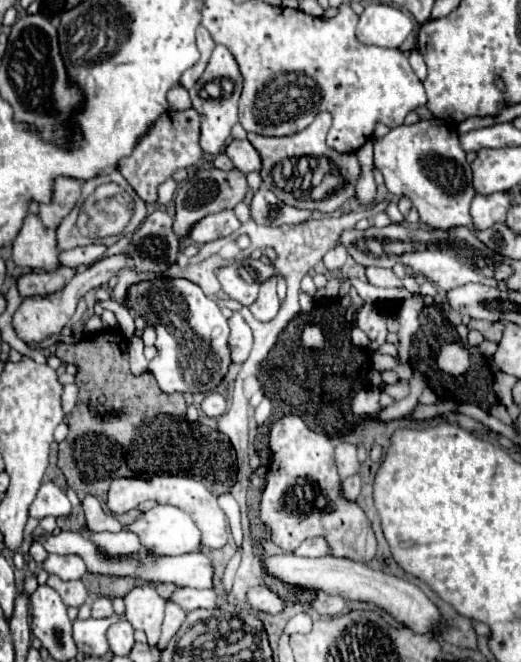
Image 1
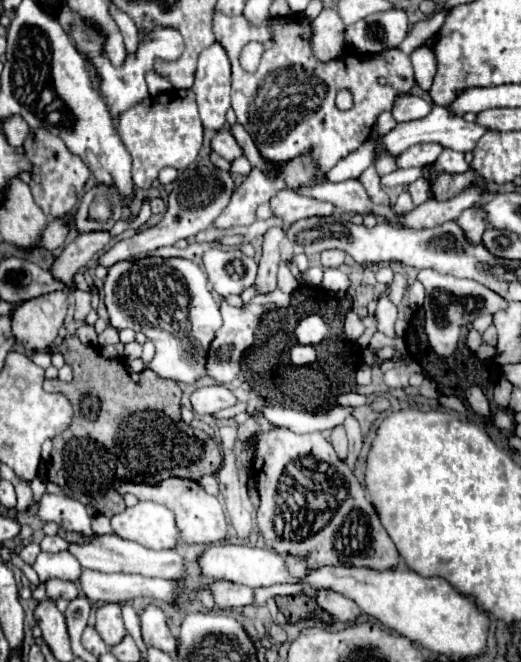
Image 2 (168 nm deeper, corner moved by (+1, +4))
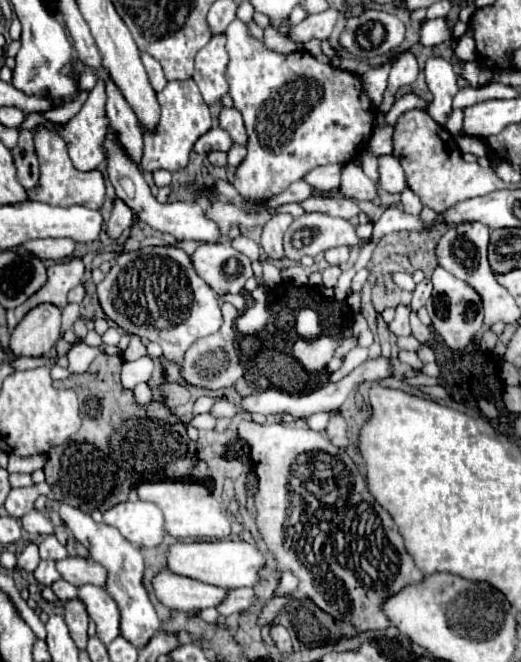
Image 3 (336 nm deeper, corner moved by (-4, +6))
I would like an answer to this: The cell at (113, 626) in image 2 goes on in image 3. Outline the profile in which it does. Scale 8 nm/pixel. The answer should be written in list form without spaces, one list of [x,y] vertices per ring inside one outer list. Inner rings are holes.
[[[93,584],[79,586],[79,600],[85,604],[89,618],[97,624],[97,638],[111,644],[119,636],[119,610],[115,600],[101,588]]]

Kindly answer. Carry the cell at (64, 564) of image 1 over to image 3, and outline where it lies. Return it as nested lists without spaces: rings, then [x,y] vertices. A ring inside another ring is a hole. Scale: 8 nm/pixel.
[[[41,560],[39,566],[35,568],[33,576],[35,576],[35,580],[37,580],[41,586],[51,586],[55,580],[61,578],[61,574],[55,570],[55,562],[53,562],[53,560]]]

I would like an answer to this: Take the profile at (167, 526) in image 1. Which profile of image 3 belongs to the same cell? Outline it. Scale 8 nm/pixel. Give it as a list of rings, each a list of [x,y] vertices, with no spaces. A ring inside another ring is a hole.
[[[123,502],[103,514],[105,524],[115,526],[131,544],[149,548],[163,540],[163,514],[151,502]]]

